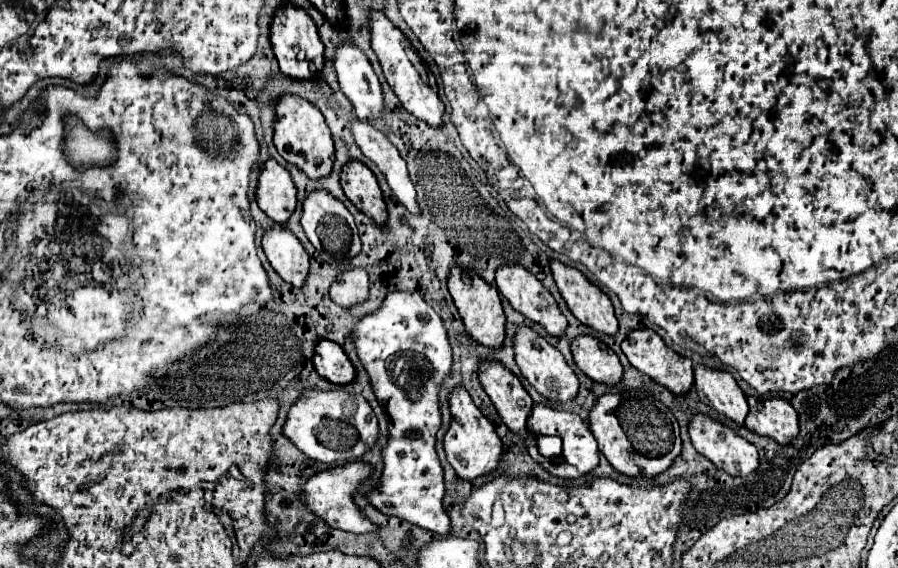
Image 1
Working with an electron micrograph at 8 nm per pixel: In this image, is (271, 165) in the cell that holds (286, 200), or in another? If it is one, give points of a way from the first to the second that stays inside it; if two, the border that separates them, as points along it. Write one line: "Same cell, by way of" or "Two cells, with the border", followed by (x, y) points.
Same cell, by way of (284, 200)

